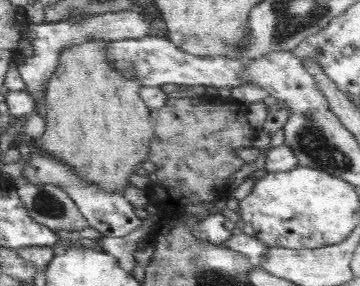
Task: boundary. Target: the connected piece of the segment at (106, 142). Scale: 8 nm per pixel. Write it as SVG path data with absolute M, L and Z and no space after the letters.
M89 39L81 45L63 49L59 55L59 65L48 77L44 89L47 130L34 147L71 166L79 178L97 184L99 188L123 193L123 189L131 185L131 175L141 172L141 163L148 159L154 130L150 110L139 95L144 85L133 76L125 76L119 68L113 66L114 63L106 53L109 45L110 42L103 39Z

